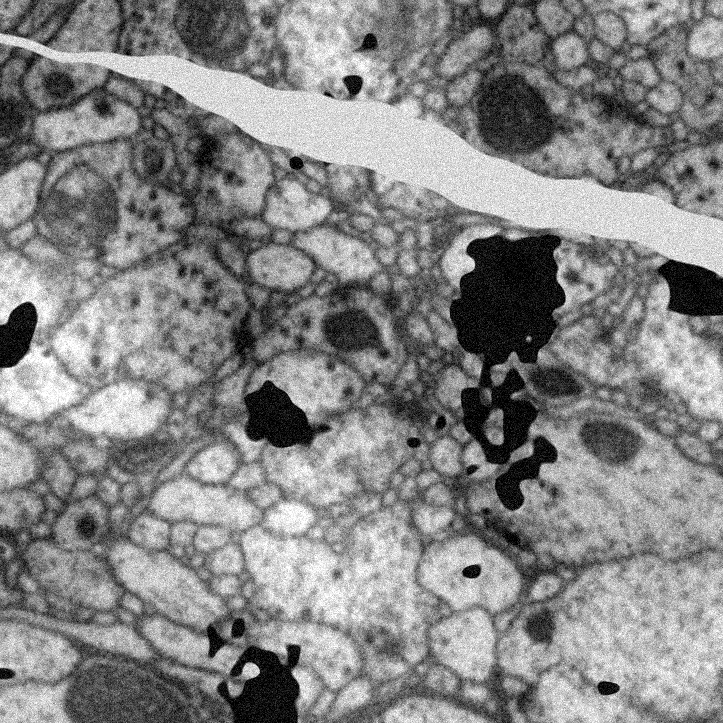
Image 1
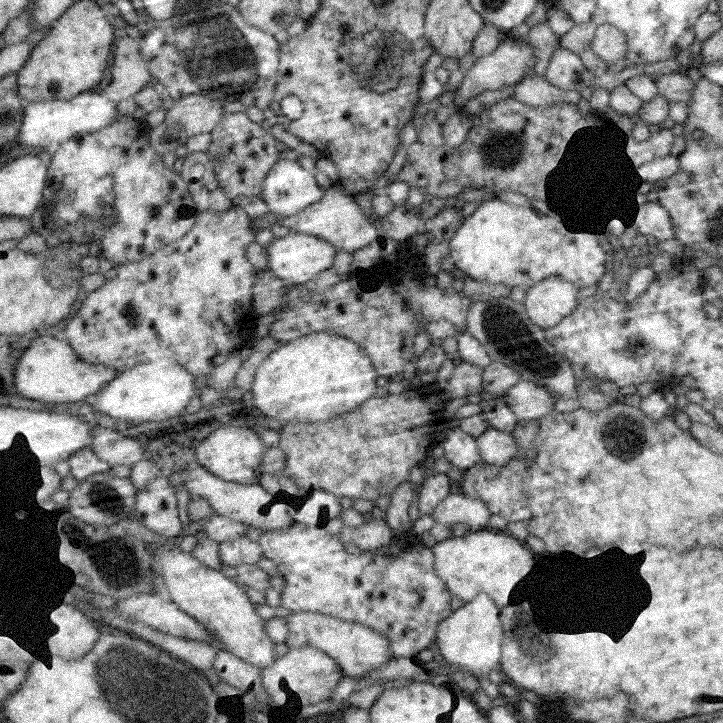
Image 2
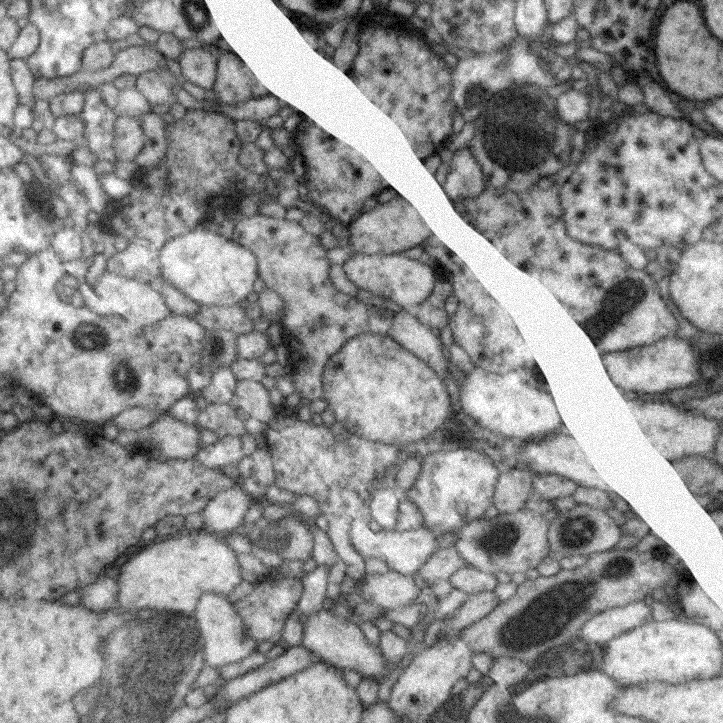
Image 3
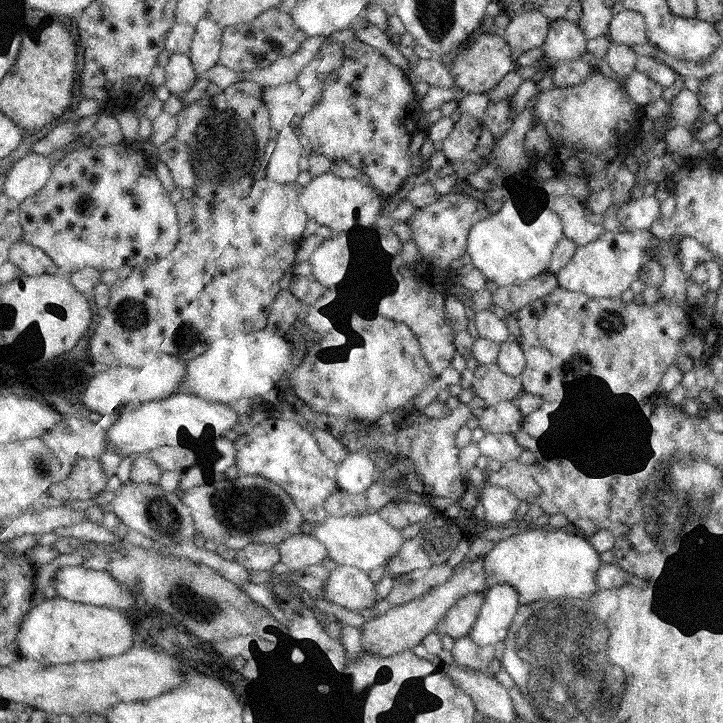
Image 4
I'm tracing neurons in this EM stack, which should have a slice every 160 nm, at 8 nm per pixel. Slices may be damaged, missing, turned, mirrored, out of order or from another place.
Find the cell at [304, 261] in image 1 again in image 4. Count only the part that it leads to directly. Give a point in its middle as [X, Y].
[341, 261]

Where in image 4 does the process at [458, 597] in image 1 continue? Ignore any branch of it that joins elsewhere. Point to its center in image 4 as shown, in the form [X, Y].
[541, 565]

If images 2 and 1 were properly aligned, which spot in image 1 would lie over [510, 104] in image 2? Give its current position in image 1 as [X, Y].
[519, 73]

